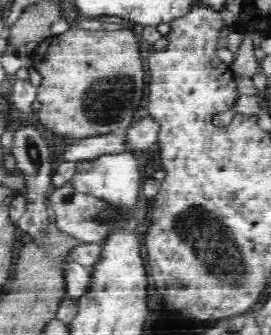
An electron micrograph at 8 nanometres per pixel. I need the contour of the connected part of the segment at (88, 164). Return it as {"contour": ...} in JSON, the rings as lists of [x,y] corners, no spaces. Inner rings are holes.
{"contour":[[[132,152],[106,153],[75,162],[75,173],[65,183],[71,190],[103,196],[113,204],[125,205],[125,208],[129,206],[129,212],[133,213],[135,199],[141,189],[141,175],[139,174],[141,171]]]}

